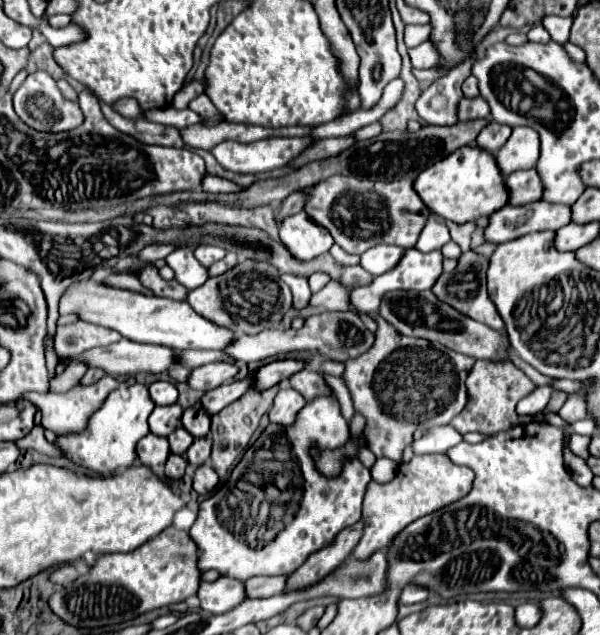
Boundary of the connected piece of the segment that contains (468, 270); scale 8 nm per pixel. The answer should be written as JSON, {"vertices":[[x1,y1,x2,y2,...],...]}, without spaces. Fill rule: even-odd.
{"vertices":[[462,253,458,267,452,273,442,273,436,281,436,285,432,287,432,293,436,293,436,297,440,297,440,301,452,305,456,311,464,313,466,317,472,317,474,321,480,321,496,331,504,329,504,323,496,311,496,307,492,305,488,291,486,291,486,267,488,267,488,259,474,255,474,253]]}

